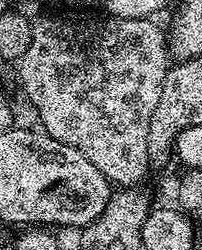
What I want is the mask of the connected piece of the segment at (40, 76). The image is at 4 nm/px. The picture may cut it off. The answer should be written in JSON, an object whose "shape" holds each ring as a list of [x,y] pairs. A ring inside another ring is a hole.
{"shape":[[[101,17],[102,19],[42,19],[34,23],[34,32],[32,33],[32,45],[28,45],[28,53],[24,53],[24,57],[17,60],[18,79],[22,82],[22,91],[26,94],[28,102],[34,106],[34,111],[38,114],[41,130],[45,134],[50,135],[56,141],[64,141],[68,145],[72,145],[72,149],[76,149],[80,153],[84,153],[84,157],[88,157],[88,161],[92,161],[92,165],[96,165],[96,169],[100,169],[100,173],[104,173],[104,177],[110,180],[111,184],[117,185],[119,188],[138,187],[146,179],[146,174],[150,171],[150,163],[152,157],[146,149],[148,141],[148,125],[152,113],[156,109],[157,103],[160,101],[160,89],[164,89],[164,81],[168,70],[168,41],[164,36],[164,31],[157,27],[153,22],[153,18],[145,19],[119,19],[117,17]]]}

